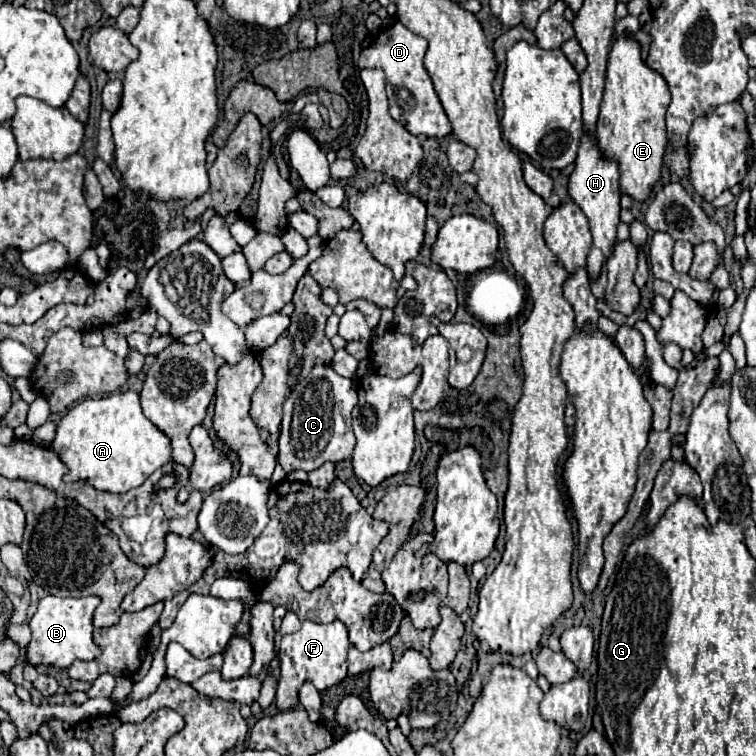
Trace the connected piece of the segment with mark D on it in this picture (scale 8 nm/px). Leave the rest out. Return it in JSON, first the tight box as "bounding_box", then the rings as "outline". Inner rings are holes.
{"bounding_box":[360,20,452,138],"outline":[[[392,20],[390,26],[378,30],[376,38],[360,54],[360,68],[380,68],[386,72],[386,96],[390,102],[390,114],[396,122],[408,128],[418,138],[444,138],[452,132],[450,120],[438,100],[438,94],[432,86],[432,80],[424,68],[424,54],[428,42],[412,34],[400,20]]]}

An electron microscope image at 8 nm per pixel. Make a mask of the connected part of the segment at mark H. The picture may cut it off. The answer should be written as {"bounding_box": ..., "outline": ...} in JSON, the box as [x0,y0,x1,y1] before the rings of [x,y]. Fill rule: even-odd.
{"bounding_box":[568,134,620,280],"outline":[[[586,134],[582,136],[578,158],[576,158],[576,168],[570,174],[568,194],[590,220],[594,244],[588,254],[586,270],[588,270],[588,278],[596,280],[602,272],[602,266],[612,256],[612,250],[616,246],[616,226],[620,222],[620,188],[618,188],[618,164],[602,156],[592,136],[586,136]]]}

